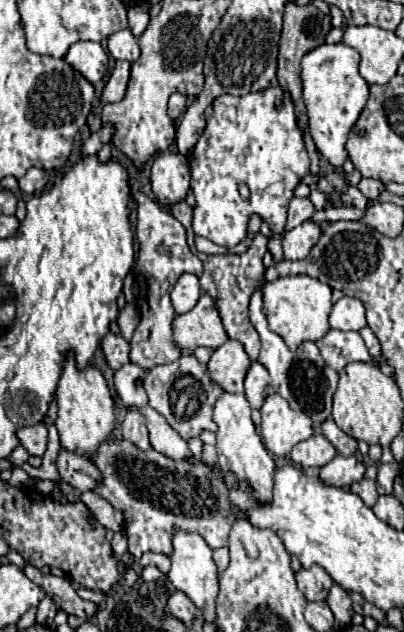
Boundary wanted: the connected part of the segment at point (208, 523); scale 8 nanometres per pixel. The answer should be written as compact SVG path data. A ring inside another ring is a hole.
M104 440L98 450L90 456L90 462L100 470L102 478L98 480L98 486L92 490L100 498L108 500L116 510L122 512L124 516L124 534L128 538L128 552L140 560L144 552L158 552L172 556L172 538L174 530L184 530L190 534L200 534L206 544L216 550L216 548L226 548L228 546L228 534L232 530L232 524L236 522L236 506L228 498L228 486L224 484L226 472L222 472L218 466L204 464L202 460L198 462L188 462L188 460L172 460L154 448L148 450L138 450L136 444L130 440Z

